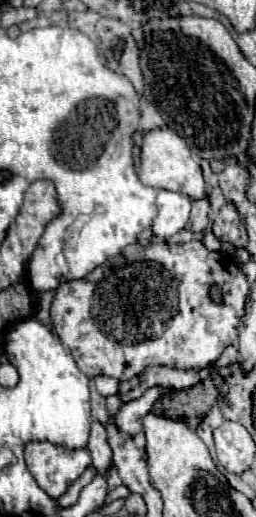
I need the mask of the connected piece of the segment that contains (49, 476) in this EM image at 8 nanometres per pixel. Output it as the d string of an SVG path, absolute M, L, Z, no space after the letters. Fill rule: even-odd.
M30 442L26 446L26 464L38 486L58 500L76 478L92 464L88 450L68 450L50 442Z

